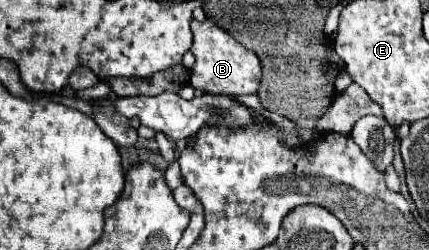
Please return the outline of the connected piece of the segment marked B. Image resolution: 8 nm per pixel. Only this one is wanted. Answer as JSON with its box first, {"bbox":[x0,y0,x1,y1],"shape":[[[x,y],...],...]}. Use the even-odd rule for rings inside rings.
{"bbox":[190,20,262,96],"shape":[[[192,20],[190,28],[194,34],[192,54],[196,56],[190,84],[194,88],[204,88],[208,94],[226,94],[226,96],[256,94],[260,76],[262,76],[262,66],[258,56],[252,50],[242,48],[242,44],[238,44],[226,30],[218,28],[210,20],[204,20],[204,22]]]}

